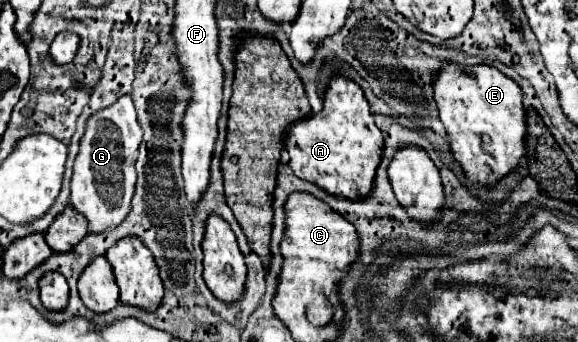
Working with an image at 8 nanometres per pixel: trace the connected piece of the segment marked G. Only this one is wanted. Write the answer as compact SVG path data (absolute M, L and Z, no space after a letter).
M128 95L112 107L94 113L88 119L86 133L80 141L80 153L74 163L70 205L88 219L88 233L102 233L118 227L130 213L136 187L136 159L142 143L142 127L136 119L134 103Z

